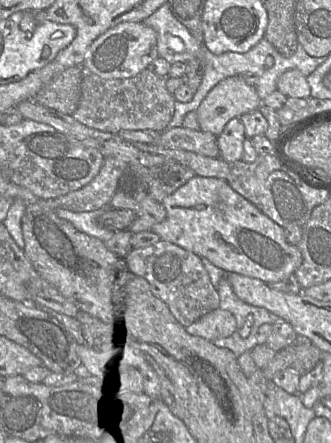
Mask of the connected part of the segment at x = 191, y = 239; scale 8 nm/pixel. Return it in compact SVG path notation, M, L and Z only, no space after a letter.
M194 176L173 194L162 201L167 216L151 231L161 240L176 244L208 260L224 273L237 273L259 279L265 283L281 281L302 264L303 256L298 246L287 242L284 228L262 213L255 205L233 190L226 180Z

